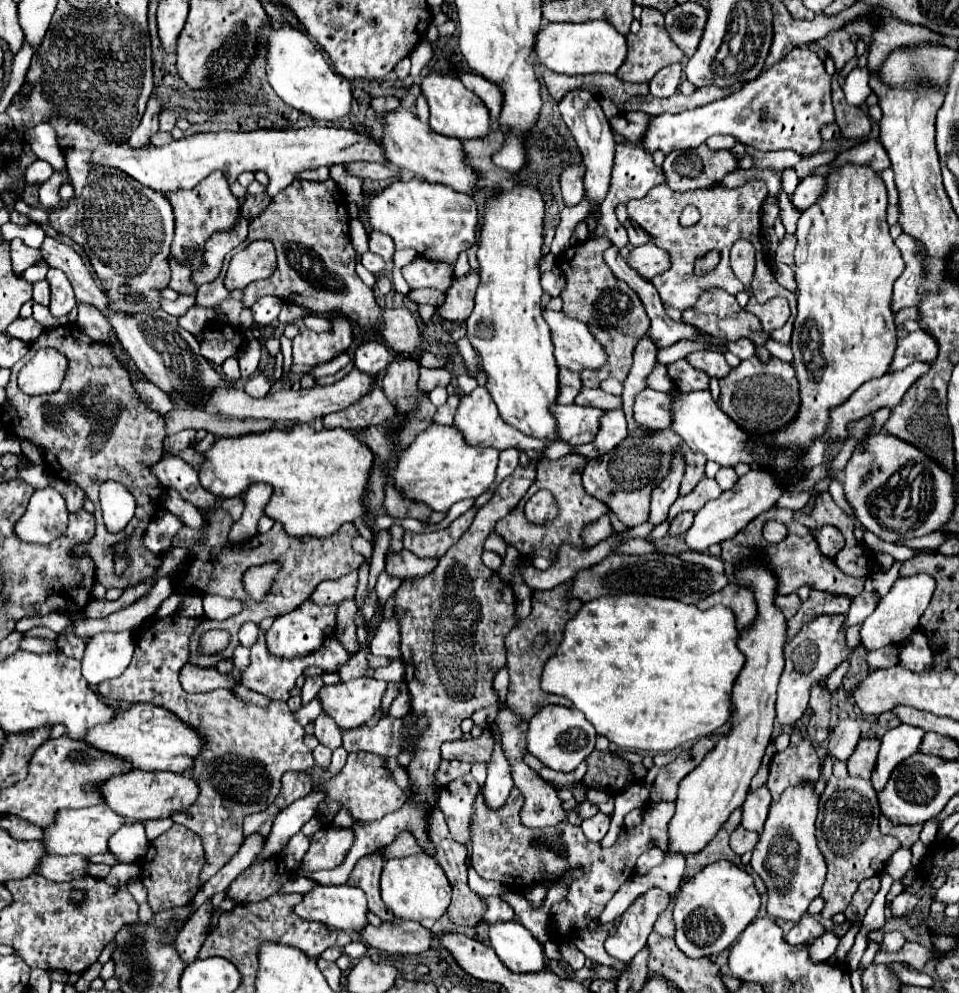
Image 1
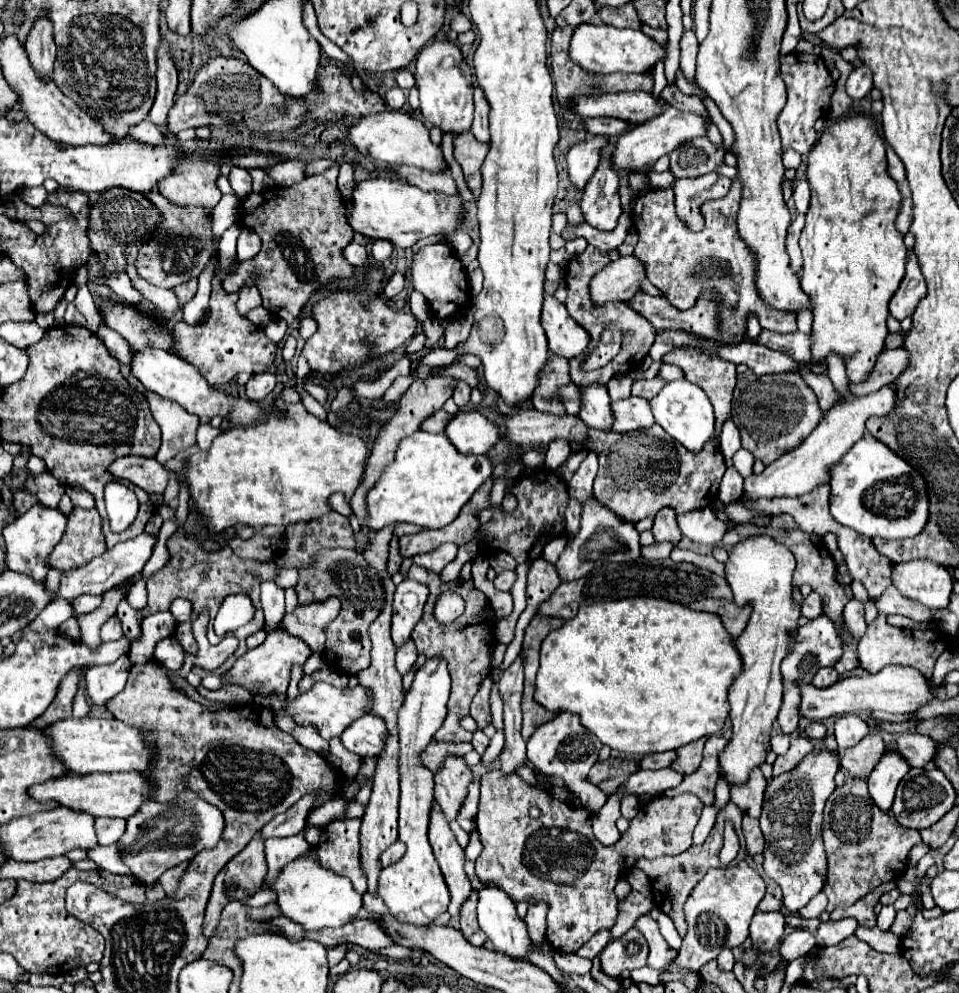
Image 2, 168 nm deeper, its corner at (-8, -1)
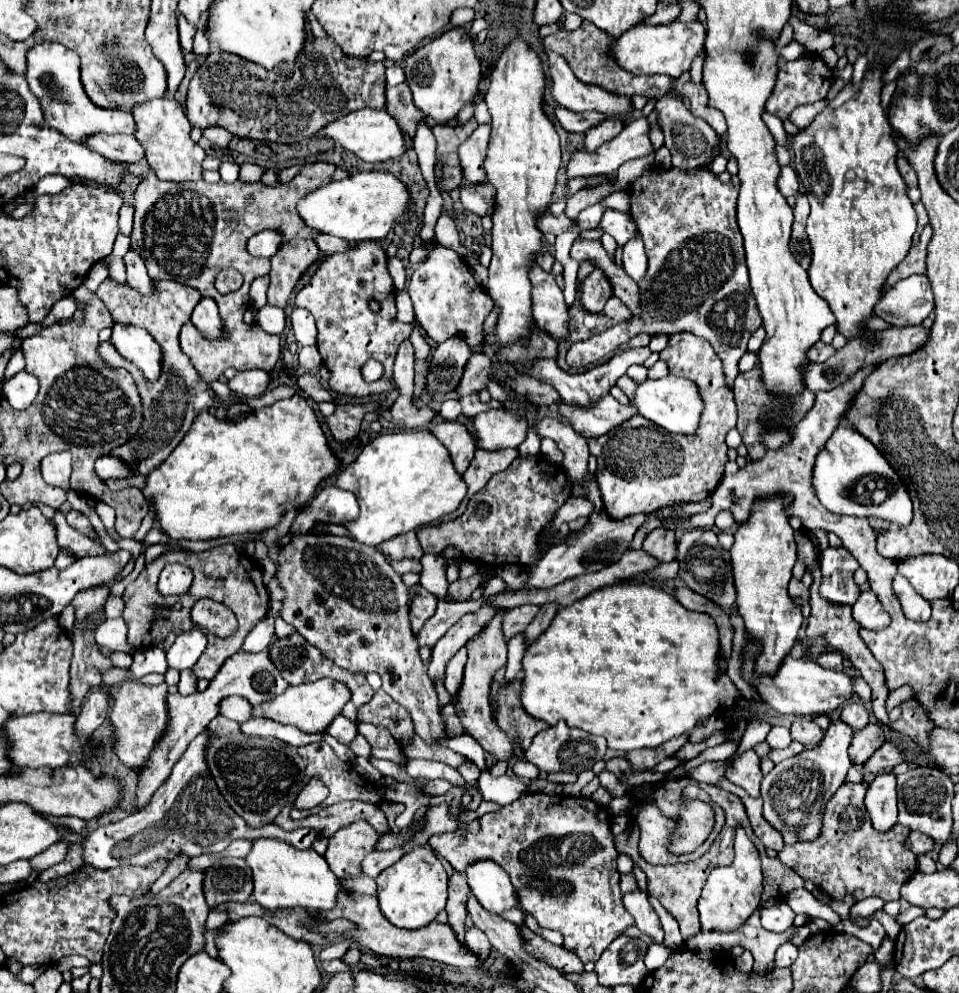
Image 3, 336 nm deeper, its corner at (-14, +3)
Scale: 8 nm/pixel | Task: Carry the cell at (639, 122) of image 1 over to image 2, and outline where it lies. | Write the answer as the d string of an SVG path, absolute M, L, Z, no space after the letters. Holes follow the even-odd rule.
M596 117L596 119L584 119L584 129L590 135L608 135L616 137L630 129L630 123L622 119L610 119L610 117Z

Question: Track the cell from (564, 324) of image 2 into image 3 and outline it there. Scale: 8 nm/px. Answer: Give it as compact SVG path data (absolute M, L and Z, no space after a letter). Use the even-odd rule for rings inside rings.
M538 265L532 267L530 279L536 327L552 335L556 341L564 341L570 335L570 319L562 289L556 285L554 275L542 271Z

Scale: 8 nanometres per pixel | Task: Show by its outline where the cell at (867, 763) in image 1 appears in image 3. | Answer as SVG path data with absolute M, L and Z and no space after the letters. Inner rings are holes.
M870 723L862 731L856 731L850 745L850 759L856 769L862 769L864 763L874 755L876 749L880 749L884 743L884 731L880 723Z

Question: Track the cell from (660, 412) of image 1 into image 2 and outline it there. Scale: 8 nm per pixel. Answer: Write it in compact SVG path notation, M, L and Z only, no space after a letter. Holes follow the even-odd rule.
M628 397L624 401L614 401L610 403L610 411L614 415L612 431L616 433L626 433L642 427L652 427L654 417L650 411L650 405L646 399L640 397Z

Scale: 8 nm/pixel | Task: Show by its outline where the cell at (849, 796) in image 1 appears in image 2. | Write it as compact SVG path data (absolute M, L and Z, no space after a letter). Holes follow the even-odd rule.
M848 777L842 787L836 787L824 807L822 839L828 859L826 883L822 893L828 897L826 911L832 913L836 907L850 907L876 887L888 881L896 881L908 867L910 849L920 843L920 833L904 829L890 819L888 813L880 811L870 795L864 779Z

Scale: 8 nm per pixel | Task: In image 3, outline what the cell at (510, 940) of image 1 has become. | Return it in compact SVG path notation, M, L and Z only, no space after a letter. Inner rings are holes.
M492 861L474 863L468 867L466 875L474 897L488 913L502 915L502 911L518 905L516 889L500 865Z

